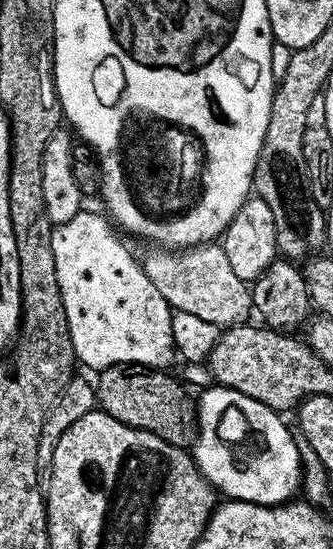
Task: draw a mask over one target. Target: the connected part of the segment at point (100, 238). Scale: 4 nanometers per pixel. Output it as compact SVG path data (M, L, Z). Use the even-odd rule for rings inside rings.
M89 210L80 211L76 218L57 225L52 234L56 278L60 281L60 298L64 298L64 314L68 314L68 330L72 334L75 361L81 367L83 364L93 370L110 368L114 364L145 364L147 368L165 369L166 363L176 356L171 306L164 302L164 298L160 298L160 290L148 282L148 274L144 274L139 257L133 256L122 245L123 237L115 231L111 221L102 216Z

